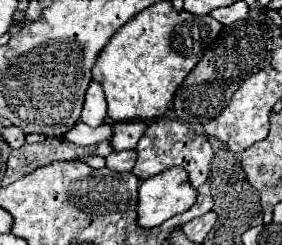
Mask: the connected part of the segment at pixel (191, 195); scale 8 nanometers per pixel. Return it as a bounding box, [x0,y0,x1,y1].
[136,169,196,229]

